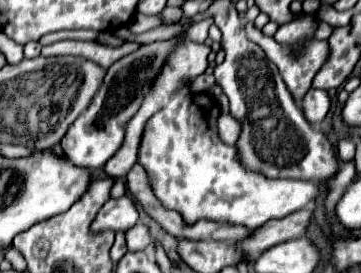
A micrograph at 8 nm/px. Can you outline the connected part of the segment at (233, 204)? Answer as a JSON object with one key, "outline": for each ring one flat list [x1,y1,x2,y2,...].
{"outline":[[183,87,171,97,165,109,161,109,153,119,149,119,149,125,145,127,145,137,141,141,139,163,147,169,153,191,167,209,177,209,189,223,197,219,209,219,257,229,271,219,283,219,299,209,313,205,319,199,319,185,315,181,267,179,257,173,247,173,247,169,237,161,237,149,225,145,217,137,217,117,219,103,213,101,209,93,191,95,189,87]]}

